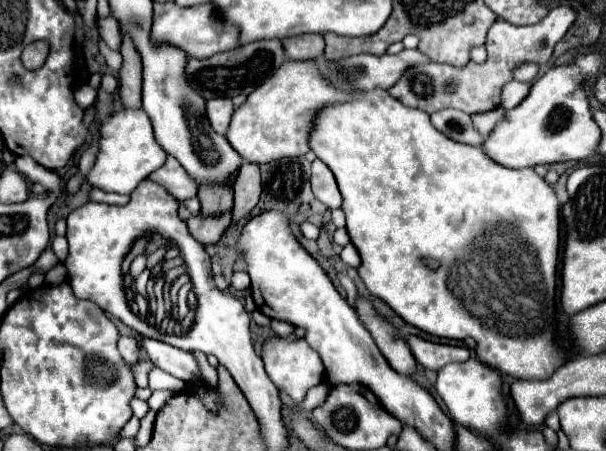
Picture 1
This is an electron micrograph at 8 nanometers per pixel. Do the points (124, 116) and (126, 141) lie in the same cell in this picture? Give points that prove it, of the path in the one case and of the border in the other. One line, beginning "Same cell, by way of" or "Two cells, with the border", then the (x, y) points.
Same cell, by way of (124, 129)

